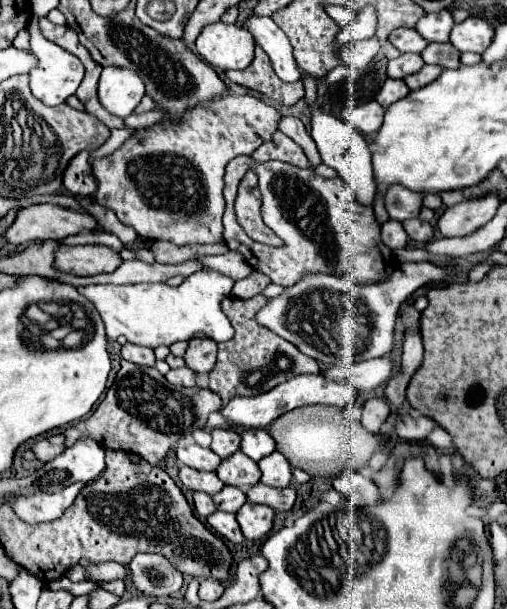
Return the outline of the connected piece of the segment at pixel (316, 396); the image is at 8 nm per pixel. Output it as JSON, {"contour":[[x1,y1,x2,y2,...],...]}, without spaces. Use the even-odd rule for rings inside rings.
{"contour":[[321,373,317,375,297,375,281,385,277,385,275,389,257,395,257,397,233,397,223,409,221,413,235,425,243,425,243,427,253,427,253,429,265,429,271,421,275,421,277,417,281,417,287,411,293,411,297,407,303,405,317,405,317,403,325,403,325,405,333,405,333,407,347,407,351,403,355,403,359,391,345,381,329,381,325,377,321,377]]}

